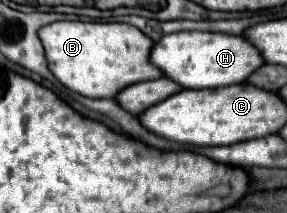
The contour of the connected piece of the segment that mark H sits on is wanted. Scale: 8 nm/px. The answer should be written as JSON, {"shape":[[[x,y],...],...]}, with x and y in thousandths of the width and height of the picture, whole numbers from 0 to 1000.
{"shape":[[[610,150],[575,160],[561,197],[533,216],[526,291],[575,338],[582,366],[610,376],[638,413],[763,413],[840,394],[909,319],[916,282],[902,282],[902,244],[861,207],[840,169],[763,160],[763,150]]]}

